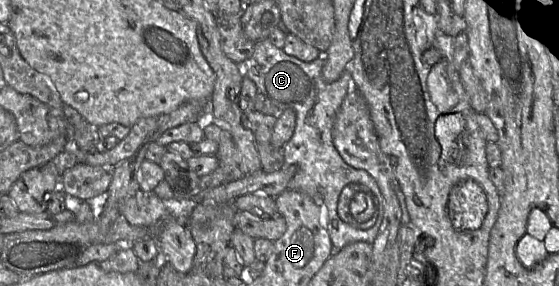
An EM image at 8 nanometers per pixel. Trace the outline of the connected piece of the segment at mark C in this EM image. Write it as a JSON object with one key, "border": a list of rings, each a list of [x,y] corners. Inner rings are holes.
{"border":[[[265,38],[255,42],[251,57],[237,64],[243,76],[249,77],[256,84],[258,92],[266,95],[279,111],[295,111],[295,129],[283,146],[284,164],[296,165],[298,168],[288,183],[288,189],[322,198],[326,207],[325,223],[335,252],[351,243],[372,244],[375,241],[384,216],[384,199],[376,180],[366,170],[347,164],[334,146],[332,128],[343,99],[353,87],[352,76],[348,68],[336,81],[325,82],[322,77],[324,63],[324,56],[304,62],[288,55],[283,48],[276,47],[269,38]],[[350,183],[367,186],[378,198],[378,217],[371,228],[354,228],[338,215],[339,195],[343,187]]]}

